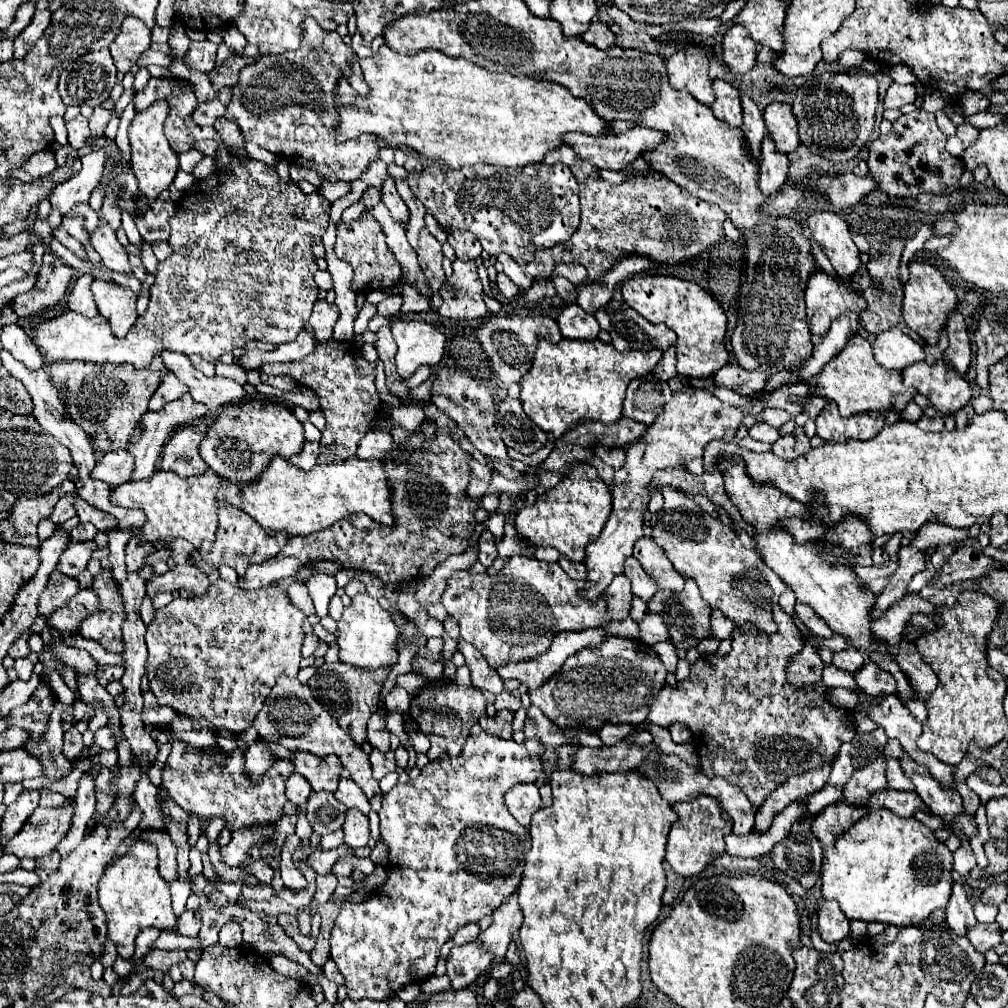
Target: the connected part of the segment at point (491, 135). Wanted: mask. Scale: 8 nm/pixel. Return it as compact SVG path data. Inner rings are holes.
M382 46L372 58L364 58L358 60L364 72L364 80L370 86L370 94L368 96L358 96L350 84L342 78L338 88L336 88L336 104L340 104L340 126L336 130L336 138L338 142L356 138L360 134L376 134L380 140L384 140L388 146L396 148L396 146L406 146L410 150L420 152L424 158L428 160L444 160L450 168L460 170L462 166L474 166L474 164L494 164L494 166L508 166L508 168L520 168L532 162L542 162L544 156L556 148L560 148L564 144L564 134L568 132L582 132L588 136L604 136L604 134L612 134L610 132L610 124L606 120L602 120L590 106L588 102L584 102L584 98L574 98L570 94L570 90L566 86L558 86L558 82L550 82L550 80L542 80L542 78L532 78L532 76L514 76L514 74L498 74L498 72L488 72L480 66L476 66L474 62L468 62L464 58L450 58L446 54L440 54L438 50L420 50L420 54L396 54L394 50L390 50L388 46Z

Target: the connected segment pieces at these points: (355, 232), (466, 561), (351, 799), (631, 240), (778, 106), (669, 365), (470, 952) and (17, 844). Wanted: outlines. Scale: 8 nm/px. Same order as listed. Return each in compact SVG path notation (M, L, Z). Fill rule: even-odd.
M364 212L358 222L338 222L338 238L336 238L334 250L340 260L346 260L354 268L352 290L356 294L370 292L372 288L388 290L388 288L394 288L396 284L400 284L402 268L396 262L394 254L390 252L380 224L368 212Z
M478 542L468 546L468 552L460 556L448 556L440 566L436 566L436 570L428 578L424 578L424 582L418 582L418 588L416 588L418 604L422 606L426 602L440 602L448 586L448 578L458 570L468 570L478 560L476 550L478 550Z
M342 778L340 780L338 790L336 790L336 798L340 798L340 802L346 808L358 808L362 814L370 812L370 800L368 800L368 796L350 778Z
M648 172L644 176L632 176L628 182L624 184L610 184L604 180L586 180L580 184L580 206L582 206L582 222L580 228L572 234L570 240L556 244L554 248L546 248L546 250L538 250L534 252L534 260L520 266L508 254L500 253L497 260L503 265L503 272L516 282L520 288L526 288L532 284L532 280L536 278L548 278L554 270L556 264L564 262L578 262L588 270L588 278L592 282L602 282L602 276L622 258L628 256L642 256L642 258L652 258L652 262L656 262L656 266L680 266L686 260L694 258L696 254L700 254L700 250L704 250L704 246L712 246L716 242L720 242L724 238L724 230L722 230L722 222L726 218L726 214L720 210L720 206L716 204L708 204L692 194L688 194L688 190L684 190L682 186L676 186L676 182L672 182L670 178L666 178L660 172Z
M772 102L764 108L764 122L766 128L776 142L778 152L792 152L798 148L800 138L798 138L798 126L796 126L796 116L792 114L792 106L784 102Z
M670 348L664 352L662 360L656 364L656 368L652 370L652 374L656 374L662 380L670 380L676 376L676 350Z
M470 942L466 946L454 946L448 958L448 978L452 980L452 988L468 988L472 986L492 964L492 954L482 950L478 942Z
M64 804L60 808L42 808L38 806L22 830L8 842L2 842L6 854L18 858L40 858L50 854L60 840L72 828L74 804Z

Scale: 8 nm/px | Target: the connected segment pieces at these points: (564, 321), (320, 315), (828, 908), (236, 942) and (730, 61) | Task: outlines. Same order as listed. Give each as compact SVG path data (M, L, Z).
M568 304L556 318L560 332L564 338L574 338L574 340L594 340L598 338L600 326L596 318L588 312L584 312L578 304Z
M316 302L314 312L312 312L310 320L306 322L304 330L308 330L308 334L312 334L312 338L316 338L316 344L328 342L332 338L332 330L334 330L338 316L340 316L340 312L338 312L336 304Z
M824 900L818 906L818 934L822 936L824 942L840 942L848 932L850 932L850 920L844 918L838 902Z
M228 922L220 930L220 944L222 946L240 946L242 944L242 926L238 922Z
M734 24L726 30L722 40L722 58L736 74L744 74L754 66L756 42L748 38L748 30L744 30L744 26Z

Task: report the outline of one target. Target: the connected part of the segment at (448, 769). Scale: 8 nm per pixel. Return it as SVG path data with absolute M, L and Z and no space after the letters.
M482 732L468 736L460 756L430 760L418 778L406 784L398 782L384 796L378 816L380 838L390 848L388 880L382 888L372 892L366 902L344 904L330 938L330 958L346 980L348 998L354 1002L364 998L382 1000L386 992L394 994L402 986L414 984L414 980L432 976L442 944L450 940L460 926L494 914L508 896L516 892L530 850L530 834L504 808L502 796L518 782L536 782L540 772L540 760L530 756L524 744Z

